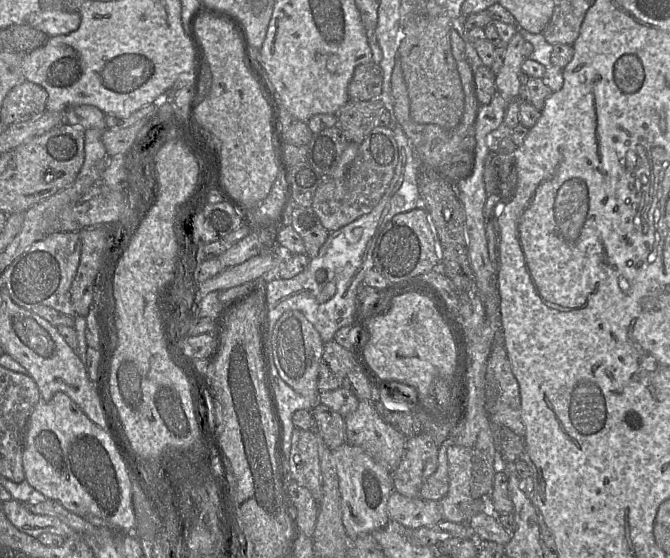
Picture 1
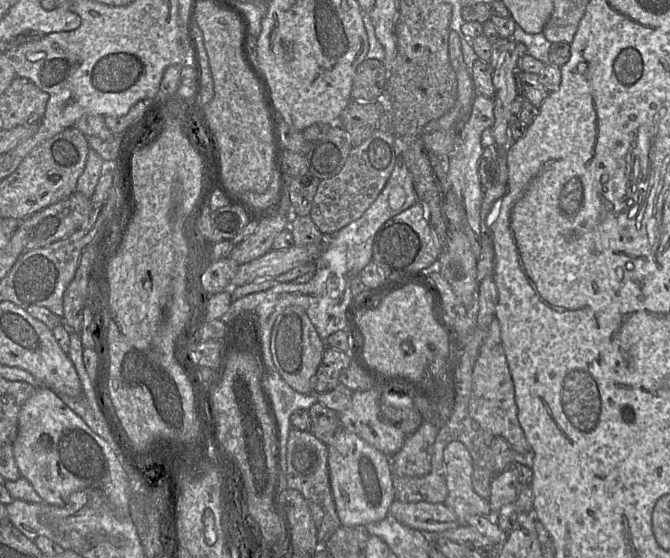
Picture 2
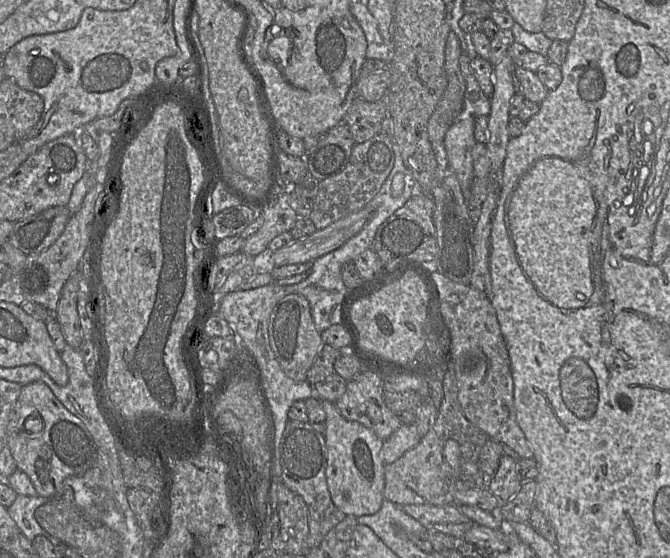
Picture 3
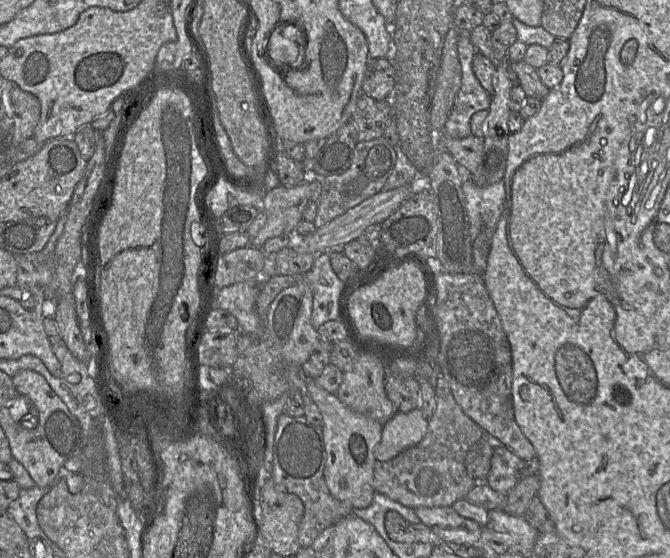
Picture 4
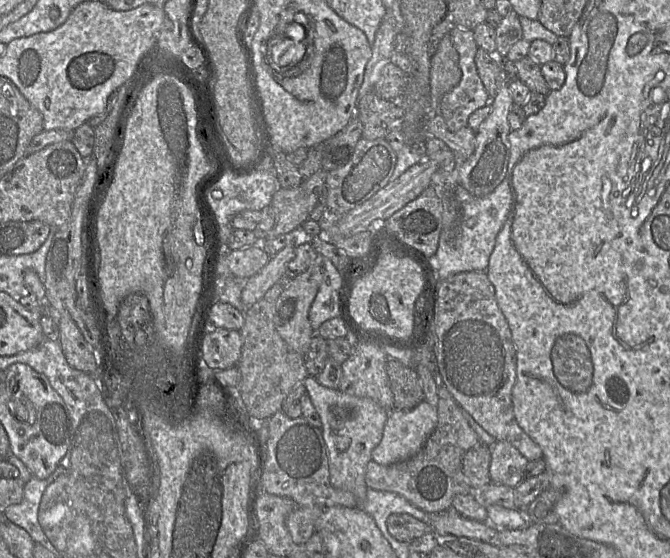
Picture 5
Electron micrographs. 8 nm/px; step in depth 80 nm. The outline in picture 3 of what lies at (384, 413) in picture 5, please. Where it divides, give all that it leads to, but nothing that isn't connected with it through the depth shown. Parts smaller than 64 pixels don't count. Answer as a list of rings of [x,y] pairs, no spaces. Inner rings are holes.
[[[321,400],[321,403],[326,413],[326,478],[331,499],[345,515],[359,517],[375,514],[384,500],[383,440],[359,422],[343,417],[335,403],[328,400]]]

